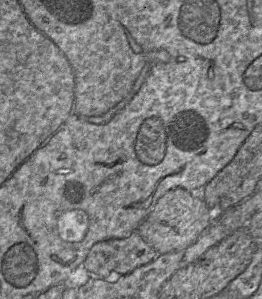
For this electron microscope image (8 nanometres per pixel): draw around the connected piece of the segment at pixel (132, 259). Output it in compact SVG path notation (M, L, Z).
M135 231L125 238L95 243L83 262L92 277L112 279L152 261L158 253Z

